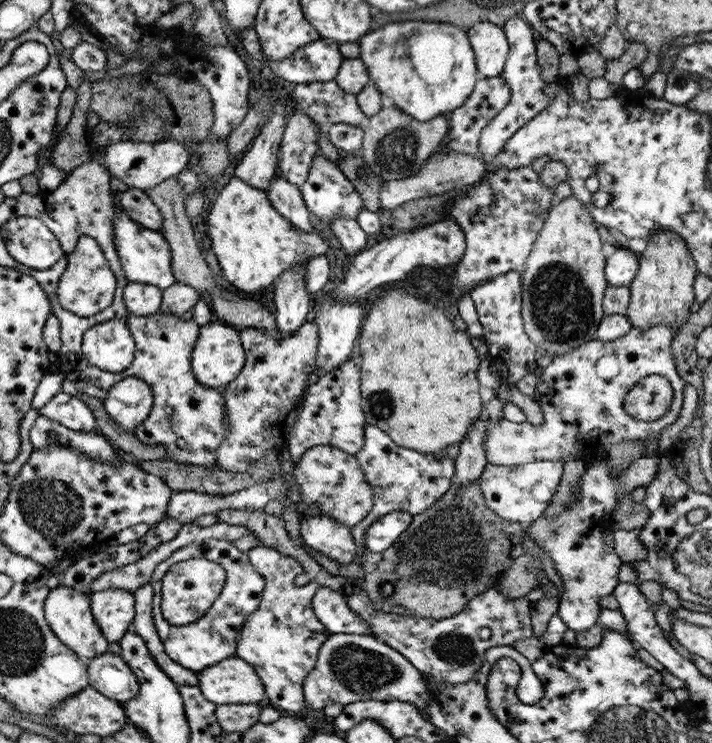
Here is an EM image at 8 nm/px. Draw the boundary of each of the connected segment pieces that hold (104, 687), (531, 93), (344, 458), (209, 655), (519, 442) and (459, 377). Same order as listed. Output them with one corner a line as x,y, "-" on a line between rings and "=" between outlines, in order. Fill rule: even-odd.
106,652
88,663
89,684
104,696
124,704
138,694
137,676
120,655
=
510,16
506,20
503,31
510,43
509,57
507,58
501,76
510,87
510,100
508,104
481,130
477,148
481,159
488,163
505,148
509,138
512,138
519,128
528,124
540,112
546,110
555,99
555,95
561,88
570,84
569,78
564,75
556,75
553,83
547,84
541,77
541,70
537,61
537,50
534,40
534,32
528,22
521,16
=
318,445
309,448
294,465
296,482
300,485
300,507
316,504
322,515
340,521
348,528
361,521
373,508
373,488
365,479
360,463
354,455
339,448
=
214,538
203,540
200,543
189,544
174,551
170,558
163,560
156,567
150,583
154,589
152,614
163,647
172,660
179,662
184,668
192,669
194,672
214,667
216,663
220,663
231,656
236,656
237,640
239,639
242,625
246,622
248,615
258,608
265,587
264,578
256,572
247,553
238,550
233,542
-
191,558
207,558
212,562
217,562
224,567
227,579
220,596
202,618
192,624
172,625
164,620
161,613
162,581
164,575
173,564
184,562
=
656,324
648,329
634,326
624,336
612,342
604,342
596,338
573,348
570,352
567,352
568,354
557,356
544,367
533,396
542,407
544,422
535,430
534,426
528,421
510,422
510,420
502,419
502,421
492,422
490,419
487,420
489,427
485,442
485,453
488,462
495,465
512,466
546,460
558,460
564,463
574,460
576,456
582,456
587,460
593,458
596,448
618,444
623,440
643,442
643,446
645,446
643,456
649,456
650,458
659,456
661,454
658,447
660,432
667,426
674,424
680,416
680,410
682,410
685,382
676,370
676,362
671,347
678,330
680,328
677,328
675,324
-
651,374
659,374
670,381
673,388
673,399
668,412
664,416
654,422
644,422
632,418
624,410
623,404
630,388
641,378
=
390,290
378,298
372,308
366,308
361,321
358,359
361,405
367,424
381,428
397,445
416,452
440,452
450,444
461,443
468,429
482,414
484,404
476,379
481,361
469,335
460,331
441,309
406,290

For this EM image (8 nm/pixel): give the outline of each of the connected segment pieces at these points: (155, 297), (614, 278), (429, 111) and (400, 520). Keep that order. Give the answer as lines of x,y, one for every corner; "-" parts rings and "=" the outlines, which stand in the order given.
129,282
124,288
127,308
136,316
148,316
159,312
163,306
163,290
155,285
=
617,248
605,259
605,279
612,287
629,287
636,276
639,258
627,248
=
424,21
386,24
364,35
359,45
359,58
366,65
371,78
375,80
375,87
381,94
392,98
394,107
420,122
426,122
438,115
448,116
455,108
461,107
472,94
479,77
475,54
467,32
451,23
=
404,511
389,512
375,520
365,534
368,552
384,552
411,525
414,515

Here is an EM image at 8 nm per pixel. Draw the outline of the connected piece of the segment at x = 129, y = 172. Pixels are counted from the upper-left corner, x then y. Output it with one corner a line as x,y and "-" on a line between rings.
174,140
162,142
122,141
113,145
97,146
104,156
103,166
116,179
128,186
151,190
158,187
163,180
179,174
188,165
189,152
182,144

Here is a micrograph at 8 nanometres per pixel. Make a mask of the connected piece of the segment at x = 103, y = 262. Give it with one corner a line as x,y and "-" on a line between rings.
84,236
79,240
75,253
70,256
67,271
59,280
59,291
56,300
64,309
73,312
76,316
91,317
111,307
118,287
117,277
112,273
103,250
92,238

